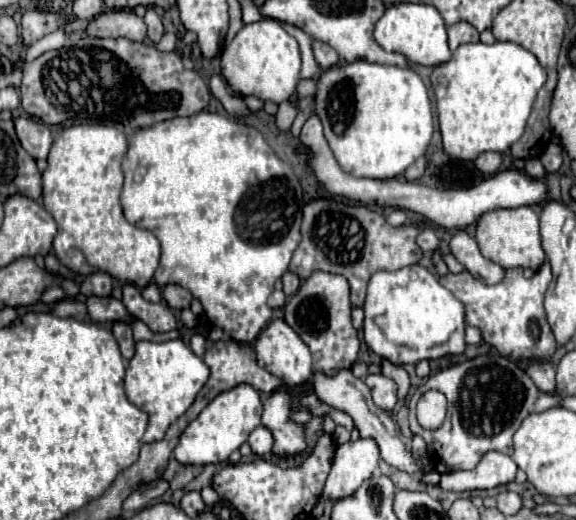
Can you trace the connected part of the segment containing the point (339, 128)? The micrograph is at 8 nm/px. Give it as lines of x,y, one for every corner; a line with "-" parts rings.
357,60
345,66
333,66
321,74
319,90
315,96
315,112
323,122
325,138
335,154
335,160
345,172
357,178
389,180
403,174
417,158
427,152
427,146
433,136
433,116
427,92
433,92
433,89
424,81
428,79
428,74
431,75
433,68
424,67
424,70
423,79
413,66
399,68

